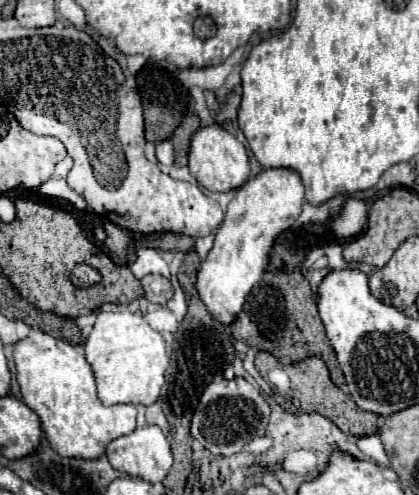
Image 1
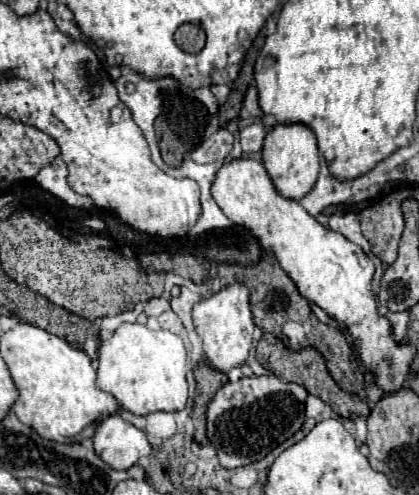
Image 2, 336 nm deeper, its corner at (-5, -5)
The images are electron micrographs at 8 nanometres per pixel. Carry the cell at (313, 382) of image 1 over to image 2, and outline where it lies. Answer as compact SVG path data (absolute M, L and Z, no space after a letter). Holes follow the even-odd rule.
M265 332L263 338L261 338L259 344L257 344L257 360L259 360L259 364L261 364L263 368L271 370L279 380L283 380L283 382L295 382L295 384L305 386L309 394L319 396L325 404L331 404L331 408L333 408L339 416L351 418L351 420L355 420L355 418L359 418L359 416L369 416L369 406L367 406L365 400L361 400L357 394L343 392L343 390L335 384L335 380L333 380L331 374L327 372L325 360L323 360L323 356L321 356L319 350L307 346L307 348L303 348L303 350L299 350L299 352L291 352L291 350L285 348L285 344L283 344L277 336Z

